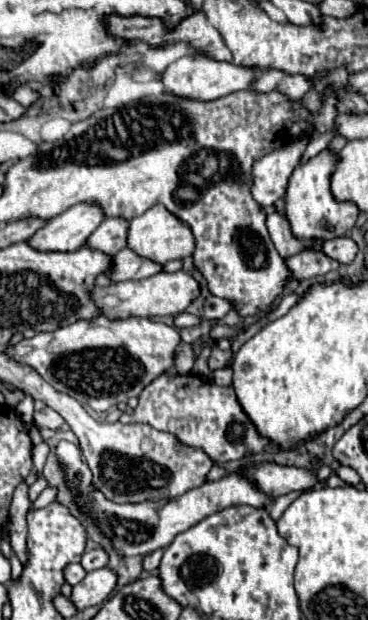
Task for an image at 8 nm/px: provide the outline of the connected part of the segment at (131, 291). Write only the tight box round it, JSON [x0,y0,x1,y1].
[90,273,198,319]

